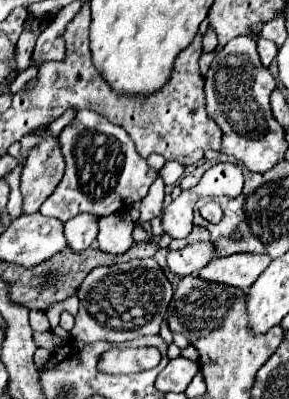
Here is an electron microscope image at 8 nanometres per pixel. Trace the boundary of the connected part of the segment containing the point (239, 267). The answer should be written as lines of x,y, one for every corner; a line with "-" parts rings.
233,254
225,258
211,260
205,268
199,270
199,276
211,282
223,282
247,290
255,278
269,266
269,254

